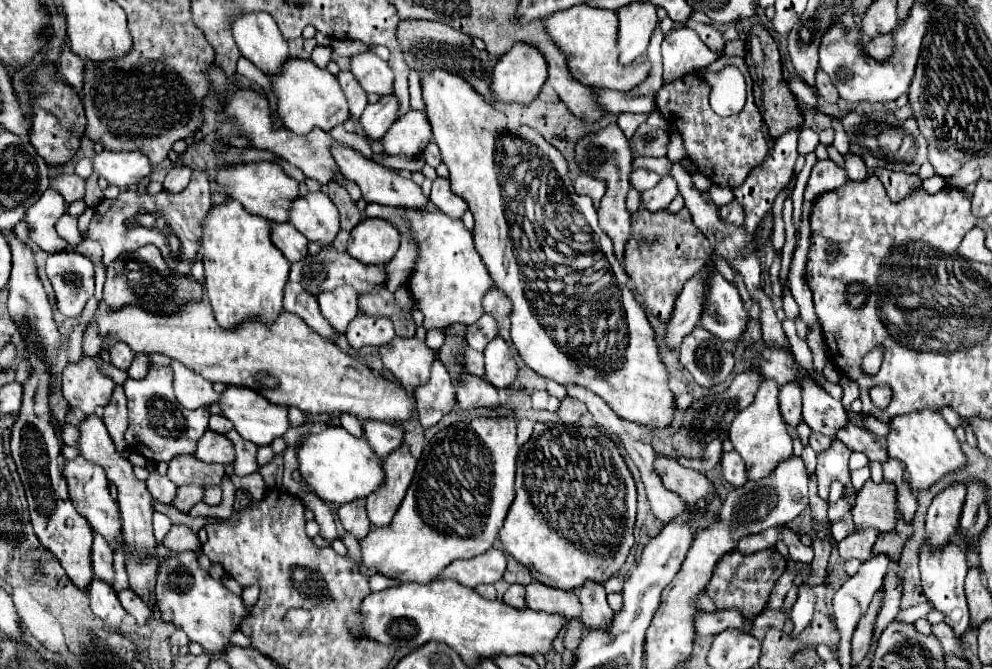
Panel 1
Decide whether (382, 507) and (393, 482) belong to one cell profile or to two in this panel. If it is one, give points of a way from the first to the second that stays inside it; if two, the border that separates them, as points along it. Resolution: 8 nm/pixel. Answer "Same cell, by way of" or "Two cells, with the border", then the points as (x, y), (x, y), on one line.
Same cell, by way of (389, 496)

